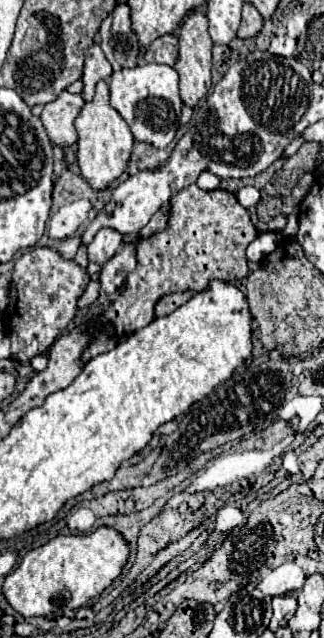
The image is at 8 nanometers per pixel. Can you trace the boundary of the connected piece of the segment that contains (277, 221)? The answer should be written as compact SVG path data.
M279 215L278 217L274 218L274 221L270 221L269 223L266 223L266 225L259 222L256 226L260 226L260 233L266 233L266 231L278 232L285 227L286 222L287 222L287 216Z

